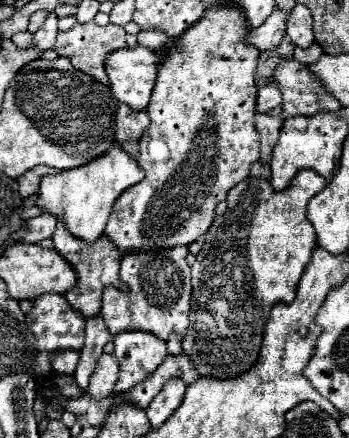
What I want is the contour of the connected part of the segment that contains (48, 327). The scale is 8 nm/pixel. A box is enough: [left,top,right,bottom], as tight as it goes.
[25,294,85,378]

